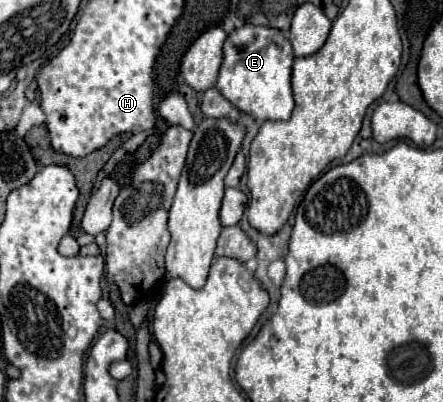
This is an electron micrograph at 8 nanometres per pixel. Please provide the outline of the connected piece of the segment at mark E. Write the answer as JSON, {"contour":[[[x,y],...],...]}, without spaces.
{"contour":[[[246,24],[228,34],[222,48],[222,66],[216,88],[232,106],[256,120],[288,120],[294,108],[290,74],[294,52],[286,32]]]}

